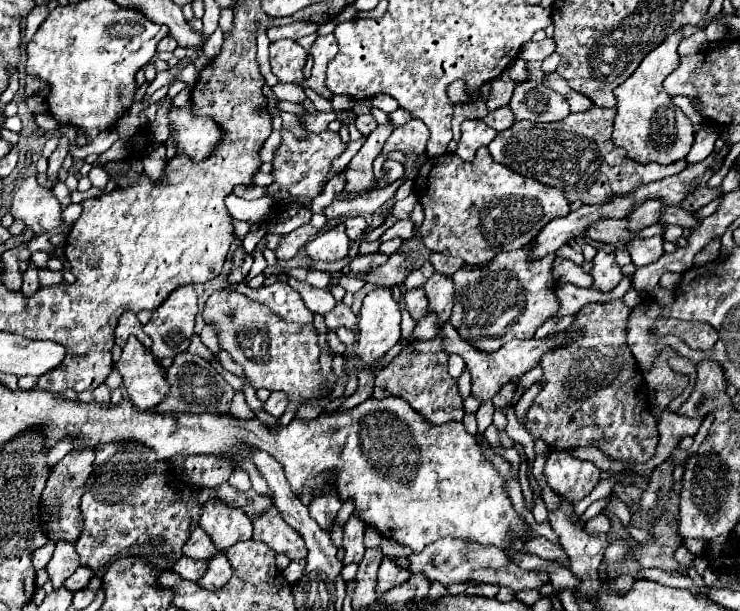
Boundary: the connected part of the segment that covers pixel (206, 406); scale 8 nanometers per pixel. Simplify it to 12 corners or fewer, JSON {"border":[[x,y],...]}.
{"border":[[198,355],[168,367],[160,413],[226,413],[234,389]]}

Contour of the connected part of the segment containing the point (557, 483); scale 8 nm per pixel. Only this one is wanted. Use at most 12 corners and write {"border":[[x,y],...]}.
{"border":[[570,453],[546,459],[546,481],[568,501],[582,501],[600,469]]}

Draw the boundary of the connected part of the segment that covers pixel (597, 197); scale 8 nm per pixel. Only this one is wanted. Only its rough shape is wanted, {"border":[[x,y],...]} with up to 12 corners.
{"border":[[616,109],[516,121],[490,155],[602,205],[688,167],[644,165],[612,143]]}

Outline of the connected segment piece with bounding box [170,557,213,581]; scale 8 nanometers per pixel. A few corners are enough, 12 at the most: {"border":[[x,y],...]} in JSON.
{"border":[[182,557],[170,567],[184,579],[198,581],[212,560]]}

